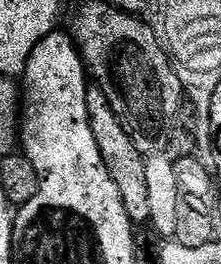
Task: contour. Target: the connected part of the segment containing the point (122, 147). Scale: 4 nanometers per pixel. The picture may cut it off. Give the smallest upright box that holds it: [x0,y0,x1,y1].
[87,88,150,224]

